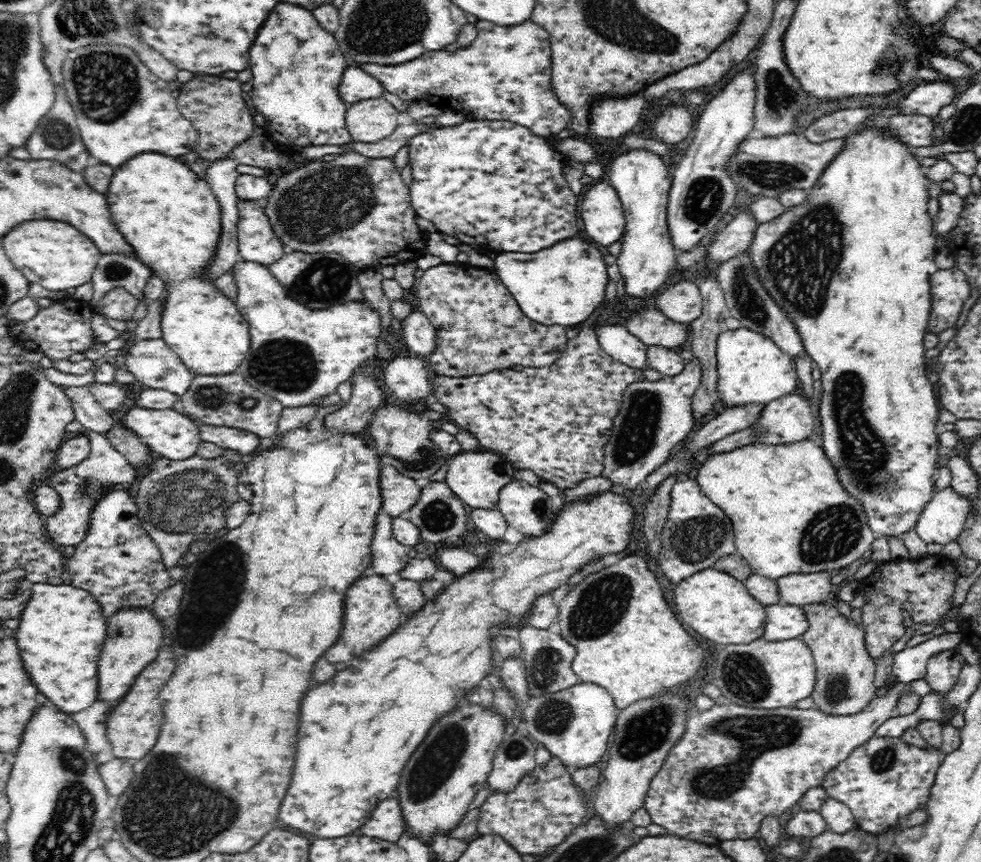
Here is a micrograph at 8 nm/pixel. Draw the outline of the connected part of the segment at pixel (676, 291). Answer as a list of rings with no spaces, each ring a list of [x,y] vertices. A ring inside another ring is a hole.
[[[691,277],[672,284],[662,294],[653,298],[656,307],[674,322],[686,325],[702,316],[703,300],[699,286]]]

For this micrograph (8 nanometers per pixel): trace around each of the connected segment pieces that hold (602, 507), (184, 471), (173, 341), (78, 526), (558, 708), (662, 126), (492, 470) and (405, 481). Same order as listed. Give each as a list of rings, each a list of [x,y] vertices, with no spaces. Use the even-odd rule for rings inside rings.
[[[611,491],[592,497],[587,503],[579,502],[574,503],[573,505],[563,505],[563,508],[560,509],[560,514],[556,516],[556,520],[554,520],[554,524],[552,524],[552,528],[550,528],[546,534],[538,536],[538,538],[533,537],[532,540],[528,540],[528,542],[522,542],[522,544],[520,544],[512,554],[508,554],[508,556],[500,556],[498,552],[488,554],[487,556],[490,556],[490,558],[487,558],[488,566],[484,568],[484,570],[474,572],[474,574],[468,574],[468,576],[456,578],[456,580],[444,590],[444,594],[440,594],[438,598],[434,599],[434,604],[428,604],[427,602],[422,612],[414,614],[402,628],[398,628],[398,630],[396,630],[390,638],[386,638],[380,646],[376,646],[374,650],[366,652],[364,656],[352,660],[350,666],[348,666],[344,672],[338,672],[338,674],[336,674],[336,682],[332,680],[332,682],[320,684],[320,686],[316,686],[314,690],[310,690],[310,692],[304,696],[304,706],[302,706],[302,710],[300,710],[300,740],[298,740],[298,744],[296,744],[296,766],[294,766],[294,776],[292,776],[292,784],[290,784],[290,788],[288,788],[288,796],[284,798],[284,802],[282,802],[280,806],[278,818],[282,820],[286,826],[290,826],[290,828],[296,828],[296,830],[301,830],[302,832],[306,832],[306,834],[318,836],[320,839],[340,838],[347,834],[357,834],[359,828],[362,828],[364,824],[369,821],[372,811],[379,802],[398,797],[398,794],[396,794],[396,790],[398,790],[396,784],[398,784],[400,774],[402,774],[400,770],[402,770],[404,764],[408,762],[410,754],[418,748],[418,744],[426,738],[426,734],[428,734],[428,730],[432,728],[432,724],[434,724],[440,716],[448,714],[448,710],[454,710],[454,708],[460,704],[464,692],[468,692],[468,690],[472,690],[474,686],[479,686],[484,683],[483,681],[486,674],[492,670],[492,666],[496,663],[493,659],[494,651],[491,648],[490,632],[488,632],[488,630],[494,628],[494,626],[500,628],[500,626],[514,626],[514,624],[520,624],[520,622],[526,618],[530,606],[534,604],[534,600],[536,600],[540,594],[550,594],[550,592],[557,590],[560,586],[568,585],[570,576],[576,574],[576,570],[582,568],[584,564],[588,564],[590,560],[600,559],[605,555],[622,552],[624,548],[628,546],[628,540],[630,540],[634,520],[636,520],[636,516],[634,516],[634,509],[632,509],[632,506],[628,503],[628,499],[626,499],[624,495],[619,496],[613,494]]]
[[[154,453],[155,459],[149,468],[148,474],[140,480],[136,488],[134,502],[138,507],[138,518],[145,532],[151,536],[151,540],[158,546],[164,566],[169,569],[177,566],[178,560],[186,556],[191,543],[197,538],[210,538],[216,529],[225,528],[224,512],[228,506],[241,498],[236,491],[239,474],[234,470],[234,463],[226,457],[204,459],[196,455],[186,460],[170,460],[158,453]]]
[[[154,152],[118,170],[110,184],[110,196],[106,198],[114,224],[132,244],[136,256],[154,272],[168,274],[170,278],[168,286],[165,286],[167,297],[161,322],[163,339],[167,345],[195,375],[218,376],[236,373],[250,350],[248,324],[232,299],[222,295],[212,282],[200,280],[202,270],[212,260],[216,244],[220,240],[220,206],[216,202],[212,187],[204,178],[194,174],[190,166],[186,166],[177,158]]]
[[[83,430],[83,433],[90,437],[91,451],[88,458],[84,458],[82,462],[70,466],[70,468],[54,468],[44,478],[44,482],[60,495],[58,512],[44,517],[44,526],[49,538],[61,549],[69,546],[76,547],[80,542],[86,540],[86,536],[90,532],[90,520],[92,520],[94,507],[110,489],[120,489],[120,491],[130,493],[136,480],[134,466],[112,446],[104,435],[86,430]]]
[[[577,682],[560,692],[526,697],[521,714],[529,738],[536,745],[546,747],[553,757],[559,758],[562,765],[572,771],[602,762],[620,709],[614,704],[613,696],[601,686]]]
[[[667,106],[654,123],[655,136],[666,145],[682,142],[690,134],[694,120],[691,110],[684,106]]]
[[[488,450],[476,452],[460,452],[449,457],[445,483],[460,498],[464,506],[471,509],[494,510],[499,501],[499,492],[505,484],[517,478],[518,469],[506,458]]]
[[[382,464],[379,483],[383,502],[381,510],[389,516],[405,516],[419,501],[422,488],[412,477],[404,476],[392,465]]]

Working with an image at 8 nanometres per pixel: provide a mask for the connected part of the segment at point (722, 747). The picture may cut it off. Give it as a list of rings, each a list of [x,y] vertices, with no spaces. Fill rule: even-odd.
[[[893,683],[890,684],[884,694],[880,694],[874,697],[869,705],[855,715],[848,716],[834,716],[822,711],[813,709],[798,709],[793,706],[788,708],[748,708],[746,706],[740,706],[728,702],[728,704],[714,704],[711,708],[706,710],[700,710],[697,707],[690,709],[690,716],[688,716],[688,722],[686,722],[686,730],[684,734],[680,736],[678,742],[668,750],[666,754],[666,760],[664,764],[660,766],[660,770],[656,772],[656,776],[652,778],[650,787],[646,798],[644,800],[643,808],[648,812],[651,818],[651,822],[658,824],[670,830],[672,834],[678,834],[680,838],[688,838],[688,840],[698,840],[698,842],[704,842],[704,844],[710,844],[710,846],[716,846],[724,840],[748,840],[753,839],[754,834],[760,830],[762,821],[766,817],[776,817],[778,820],[786,811],[790,810],[796,804],[800,804],[801,798],[804,794],[808,793],[808,790],[812,788],[823,788],[823,782],[827,772],[830,772],[840,761],[843,761],[850,753],[858,748],[861,744],[864,744],[867,740],[870,740],[875,736],[877,728],[886,722],[892,716],[896,716],[896,708],[899,703],[899,698],[902,693],[910,691],[910,685],[905,683]]]

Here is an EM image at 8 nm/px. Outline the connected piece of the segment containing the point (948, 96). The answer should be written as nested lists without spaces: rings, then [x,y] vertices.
[[[943,79],[939,82],[920,83],[898,107],[898,114],[926,115],[937,119],[941,108],[956,100],[955,91],[955,87]]]

